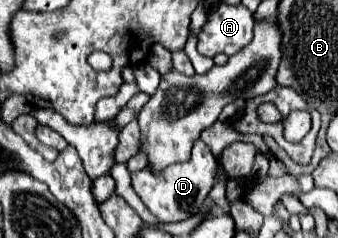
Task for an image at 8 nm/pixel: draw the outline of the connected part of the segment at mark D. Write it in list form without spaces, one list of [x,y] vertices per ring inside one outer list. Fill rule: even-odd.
[[[197,140],[193,146],[193,154],[187,162],[171,164],[157,176],[151,174],[147,168],[143,168],[143,170],[135,172],[131,178],[133,178],[135,192],[139,194],[143,204],[149,208],[149,212],[159,222],[179,222],[179,220],[185,220],[185,218],[201,212],[201,208],[209,196],[209,190],[213,186],[217,166],[219,164],[215,162],[215,156],[211,154],[211,150],[201,140]]]

